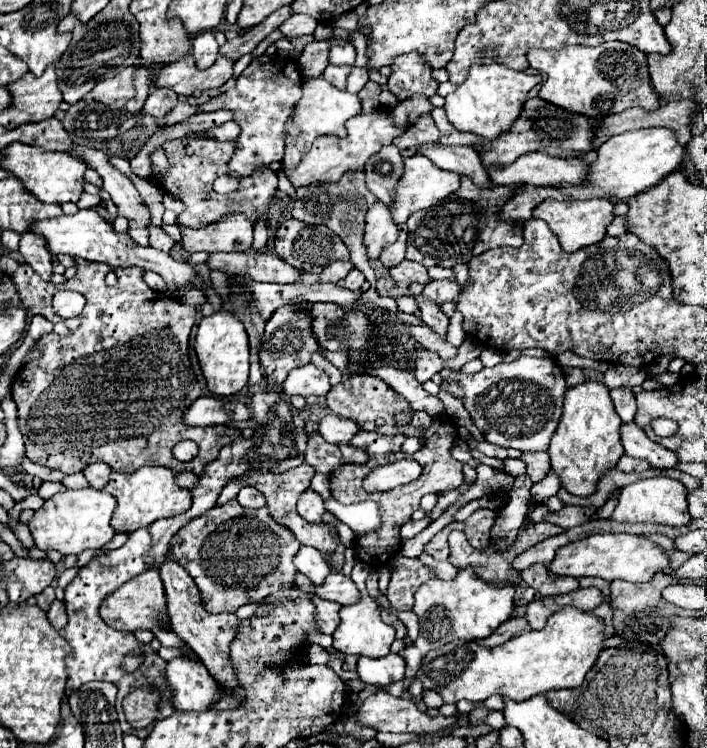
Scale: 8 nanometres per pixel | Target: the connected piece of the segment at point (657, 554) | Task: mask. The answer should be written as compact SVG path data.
M591 534L589 538L577 540L561 548L551 562L551 572L557 576L599 576L609 582L627 580L627 582L649 582L655 572L669 566L669 556L665 550L651 542L645 536L633 534Z

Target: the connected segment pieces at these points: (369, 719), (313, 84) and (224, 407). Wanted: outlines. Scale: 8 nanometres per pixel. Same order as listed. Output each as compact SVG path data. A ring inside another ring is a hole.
M377 692L359 706L359 722L379 732L435 732L453 728L455 716L427 716L413 700L395 698L389 692Z
M305 78L303 80L303 96L297 102L291 118L287 120L287 142L285 142L285 158L283 158L283 168L291 170L299 164L301 156L309 150L313 138L321 134L335 134L335 136L345 136L345 122L361 112L361 98L357 94L351 94L347 90L341 90L327 82L325 78Z
M215 396L197 398L183 416L185 424L189 426L213 426L247 418L249 408L245 406L245 402L241 402L239 398L215 398Z

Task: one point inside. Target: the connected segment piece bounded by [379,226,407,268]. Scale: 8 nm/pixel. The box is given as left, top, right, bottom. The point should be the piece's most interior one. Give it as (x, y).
(392, 255)

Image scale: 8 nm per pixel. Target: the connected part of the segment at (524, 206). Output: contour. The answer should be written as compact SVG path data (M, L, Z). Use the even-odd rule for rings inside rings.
M525 186L521 194L517 194L513 200L509 200L501 214L507 220L513 222L525 222L531 218L531 212L537 204L541 204L545 198L557 198L557 200L569 200L567 194L563 194L559 188L537 188L537 186Z

